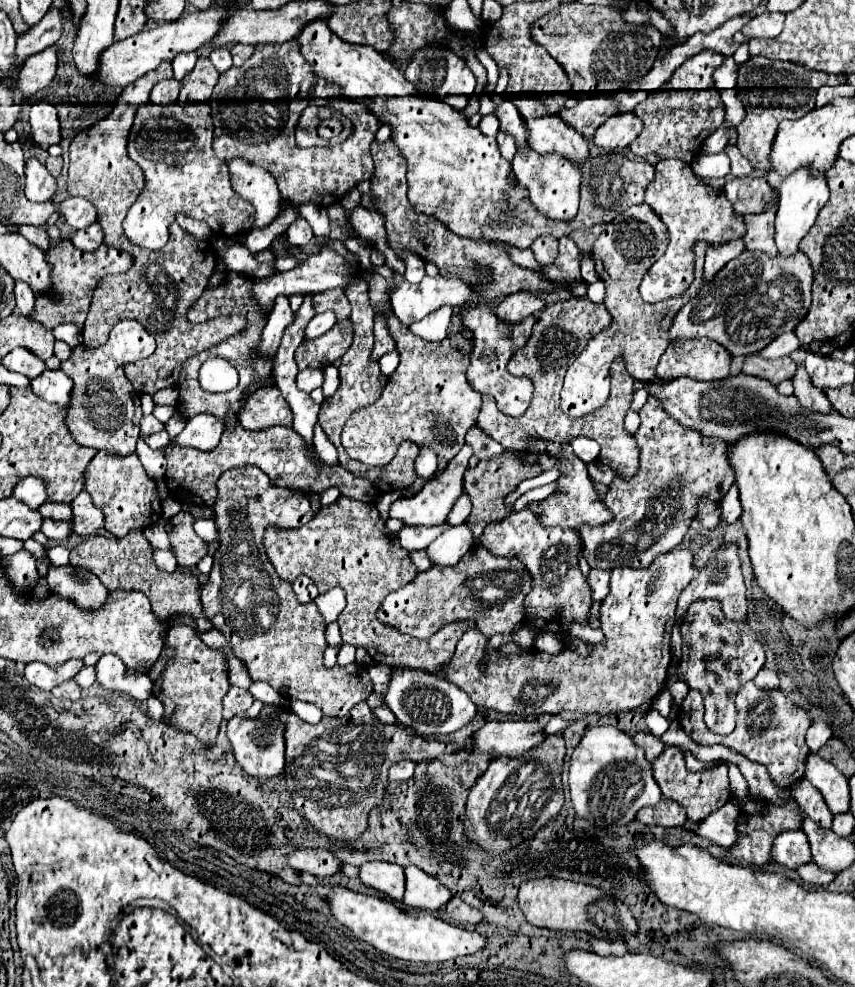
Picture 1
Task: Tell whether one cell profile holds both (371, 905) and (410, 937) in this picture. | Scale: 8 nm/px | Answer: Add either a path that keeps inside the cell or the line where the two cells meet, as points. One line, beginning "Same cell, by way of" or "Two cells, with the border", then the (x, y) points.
Same cell, by way of (390, 920)

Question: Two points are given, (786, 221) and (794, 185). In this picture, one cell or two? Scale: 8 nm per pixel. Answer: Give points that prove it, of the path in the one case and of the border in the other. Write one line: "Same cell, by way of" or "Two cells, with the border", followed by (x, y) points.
Same cell, by way of (794, 203)

